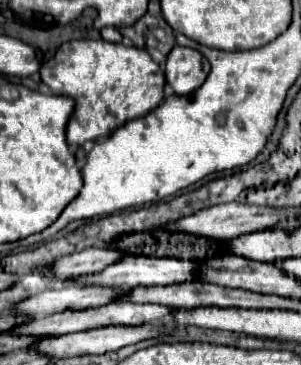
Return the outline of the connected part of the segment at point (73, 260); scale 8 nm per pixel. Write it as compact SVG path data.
M86 249L82 253L74 253L68 257L60 257L54 265L56 275L80 277L80 275L94 275L106 269L108 265L120 261L126 253L116 249Z

